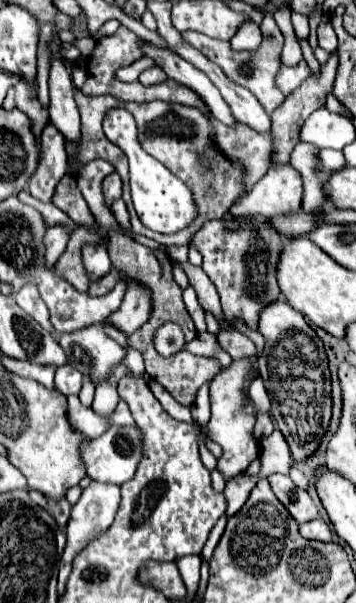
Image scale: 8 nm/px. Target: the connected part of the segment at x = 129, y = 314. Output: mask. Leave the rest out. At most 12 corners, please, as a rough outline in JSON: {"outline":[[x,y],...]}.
{"outline":[[129,283],[105,323],[131,335],[149,319],[147,287]]}

